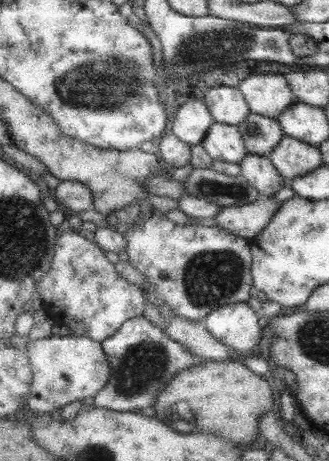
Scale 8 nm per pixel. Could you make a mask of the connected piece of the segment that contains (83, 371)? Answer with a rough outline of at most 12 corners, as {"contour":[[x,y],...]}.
{"contour":[[22,340],[38,414],[94,397],[110,376],[101,342]]}

